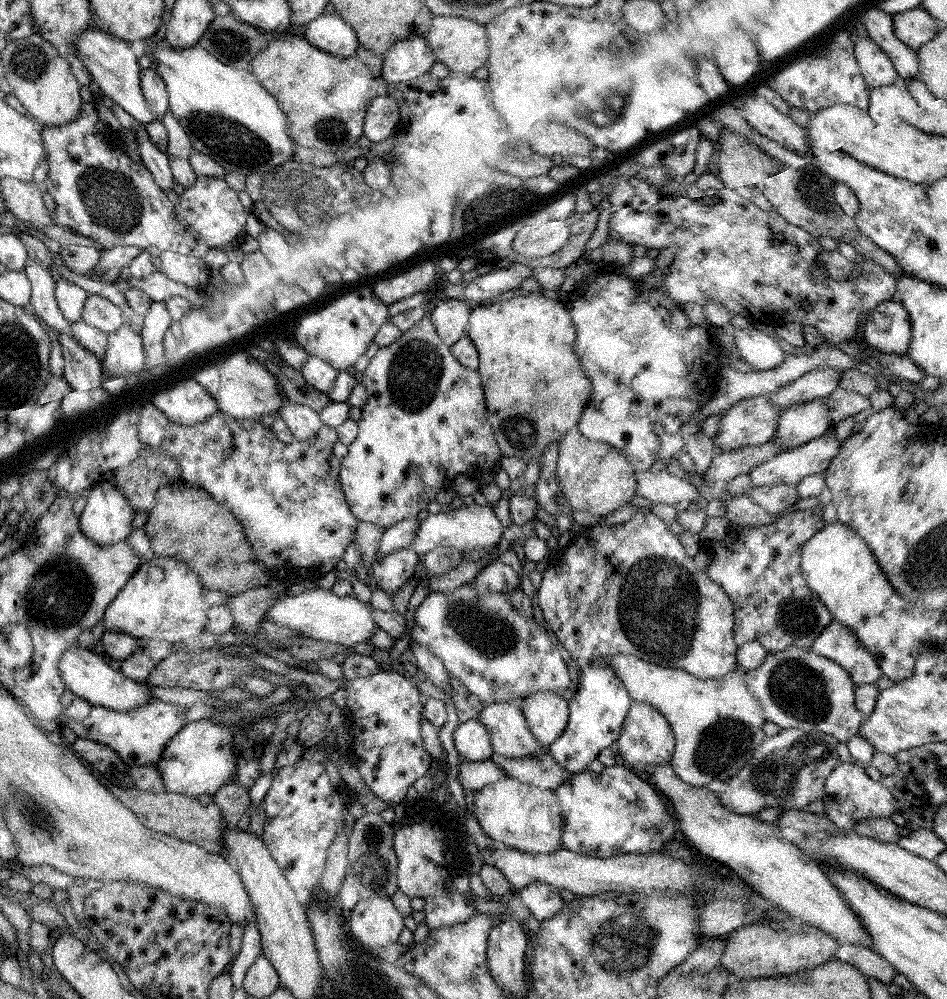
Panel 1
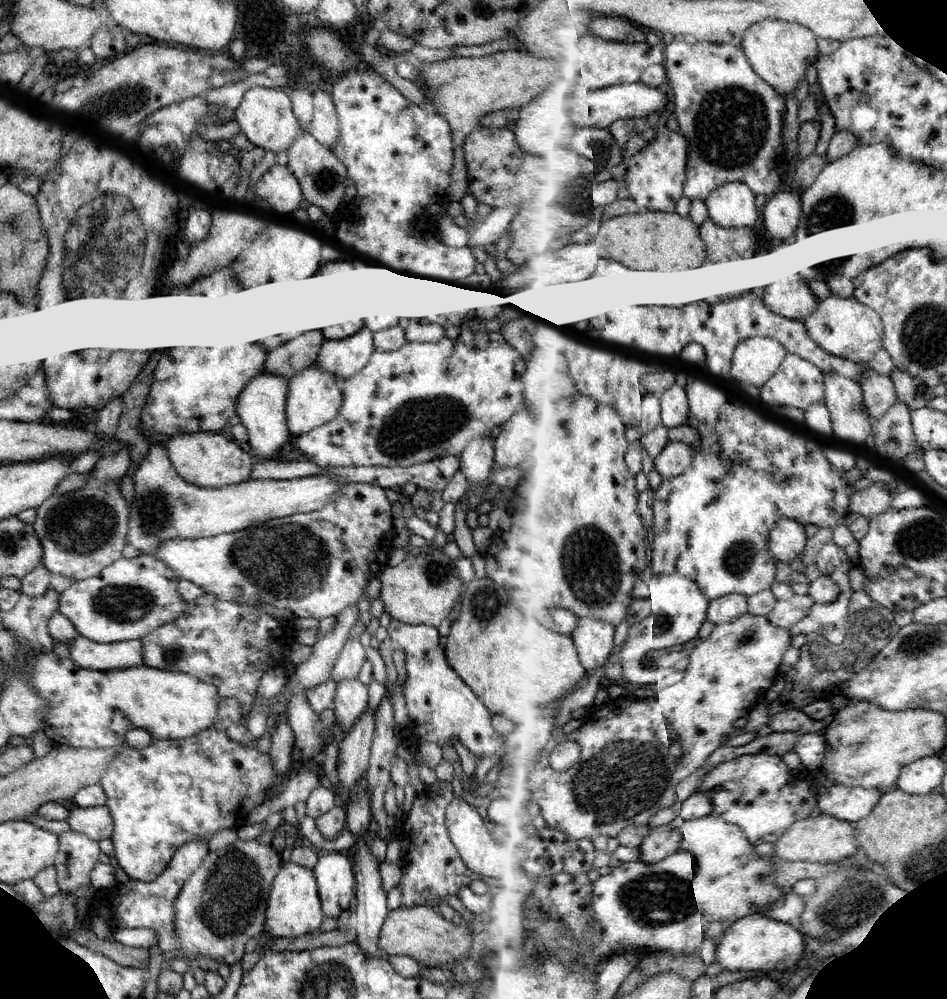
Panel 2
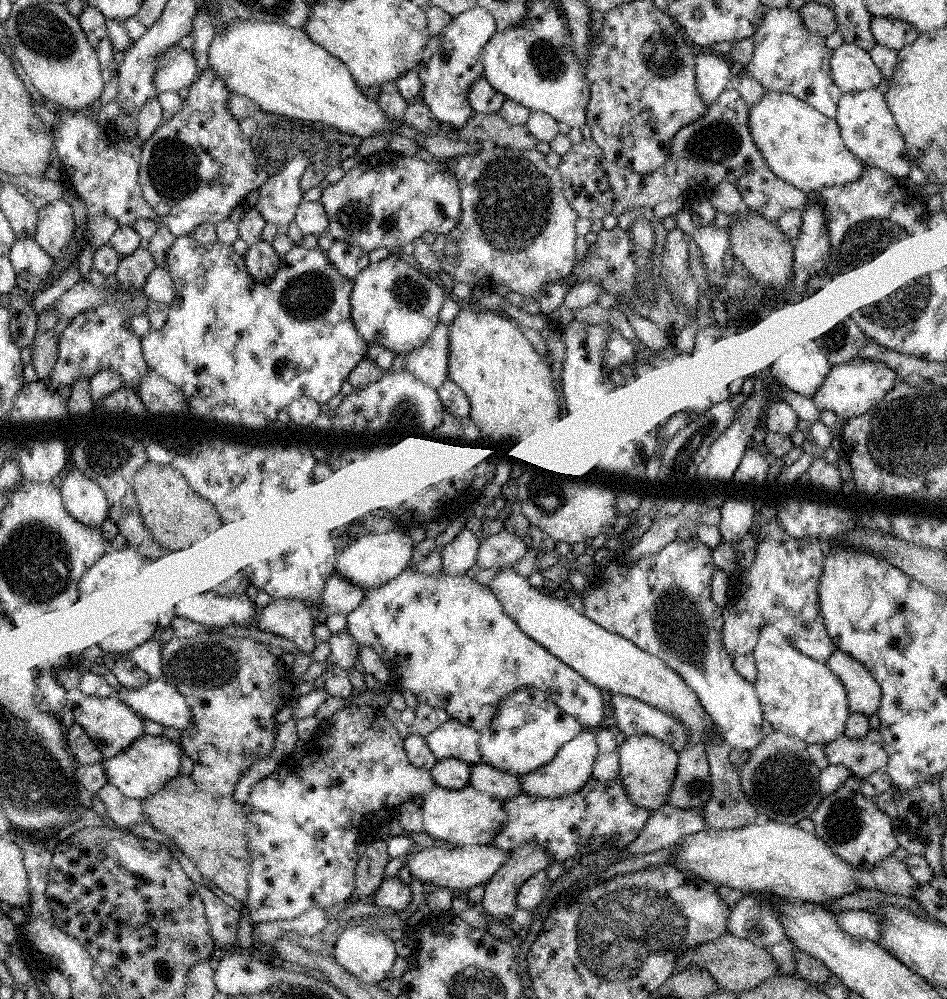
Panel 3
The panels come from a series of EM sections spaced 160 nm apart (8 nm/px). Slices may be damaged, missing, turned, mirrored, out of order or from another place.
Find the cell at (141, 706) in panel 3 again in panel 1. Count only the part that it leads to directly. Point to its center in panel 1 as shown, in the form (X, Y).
(87, 676)

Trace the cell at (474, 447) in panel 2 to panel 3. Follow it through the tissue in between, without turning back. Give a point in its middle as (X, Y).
(457, 559)

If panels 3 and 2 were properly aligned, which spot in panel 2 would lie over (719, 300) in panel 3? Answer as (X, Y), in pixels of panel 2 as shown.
(408, 861)

